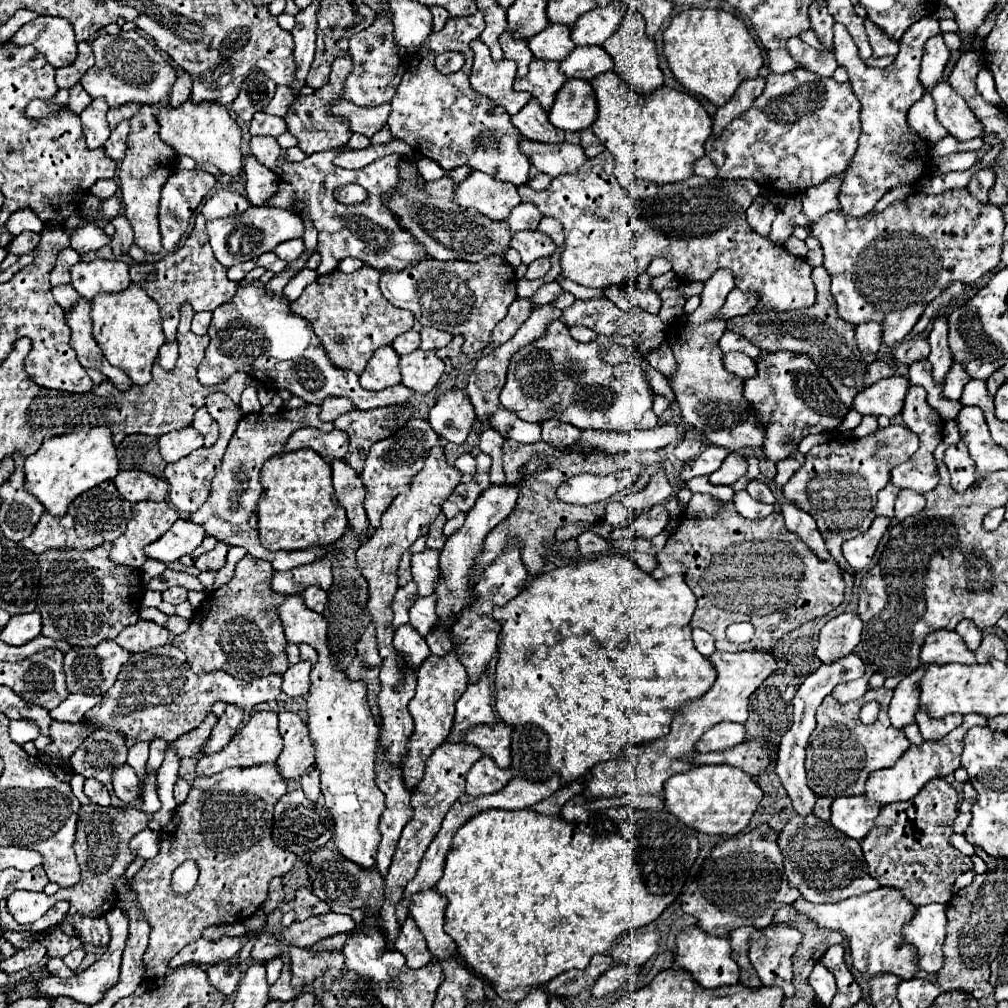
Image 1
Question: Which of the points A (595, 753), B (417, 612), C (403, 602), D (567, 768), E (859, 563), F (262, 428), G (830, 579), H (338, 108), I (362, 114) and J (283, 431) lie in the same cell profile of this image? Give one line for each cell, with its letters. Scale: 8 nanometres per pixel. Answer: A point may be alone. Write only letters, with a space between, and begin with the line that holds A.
A D
B
C
E
F J
G
H I

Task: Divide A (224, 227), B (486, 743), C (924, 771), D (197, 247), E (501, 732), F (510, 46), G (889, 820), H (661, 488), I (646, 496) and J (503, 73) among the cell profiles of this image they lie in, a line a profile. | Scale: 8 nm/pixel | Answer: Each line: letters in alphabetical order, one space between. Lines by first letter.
A
B E
C
D
F
G
H I
J

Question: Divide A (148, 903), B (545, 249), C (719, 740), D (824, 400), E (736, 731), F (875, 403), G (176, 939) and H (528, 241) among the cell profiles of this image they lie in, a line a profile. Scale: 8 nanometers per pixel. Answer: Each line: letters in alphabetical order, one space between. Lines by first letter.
A G
B H
C E
D
F

